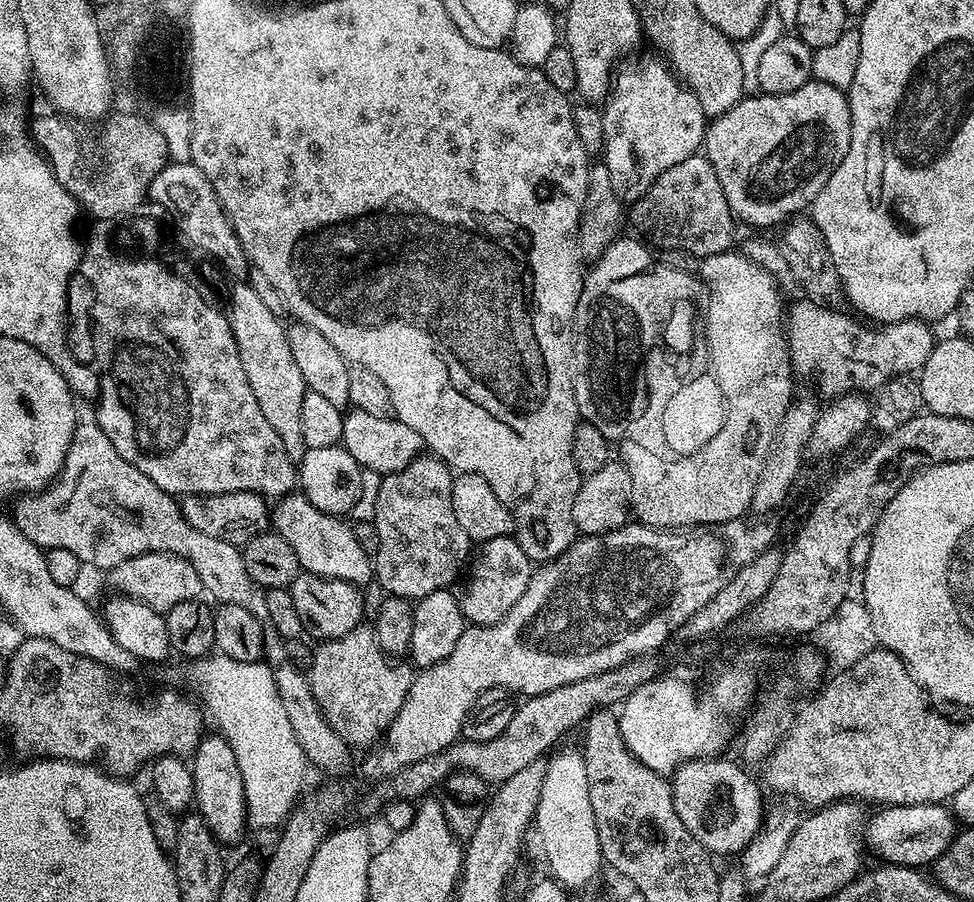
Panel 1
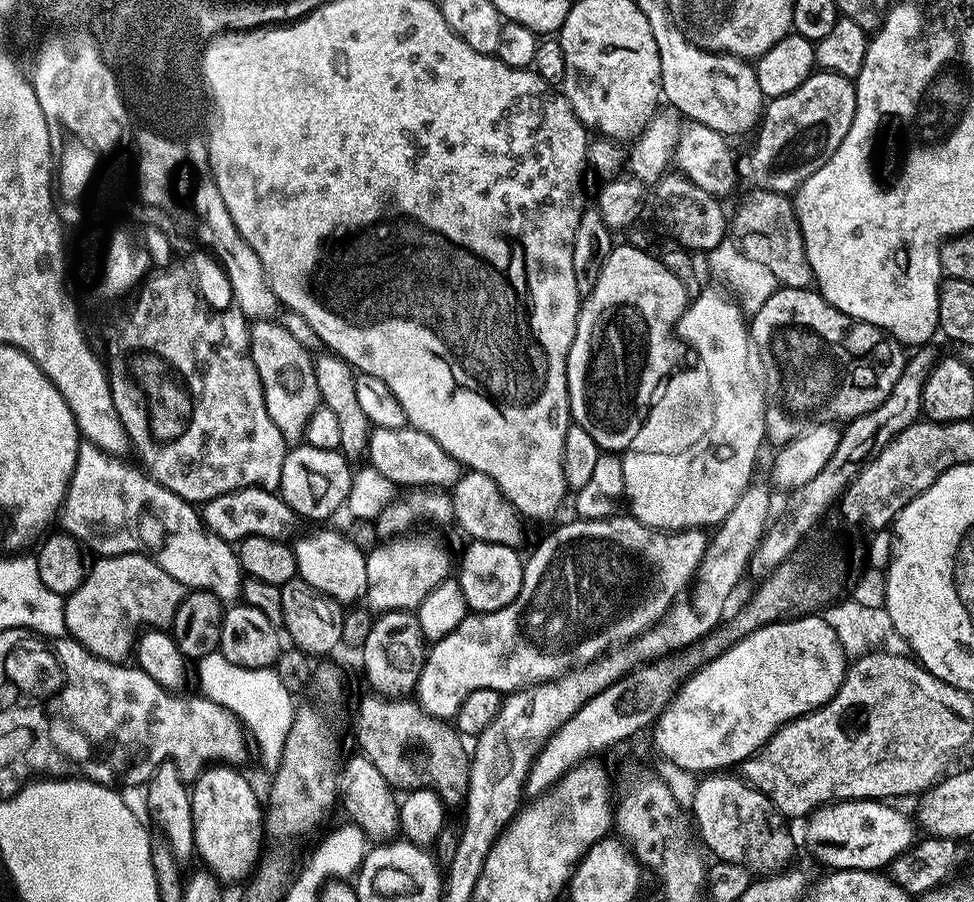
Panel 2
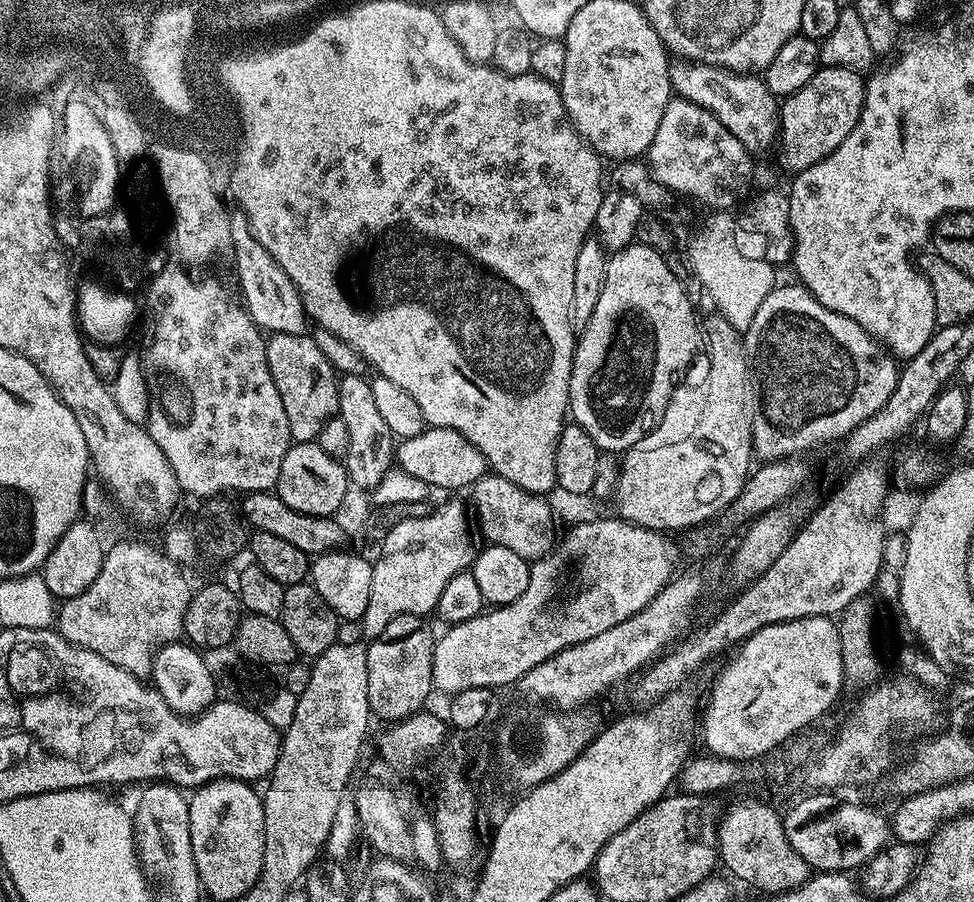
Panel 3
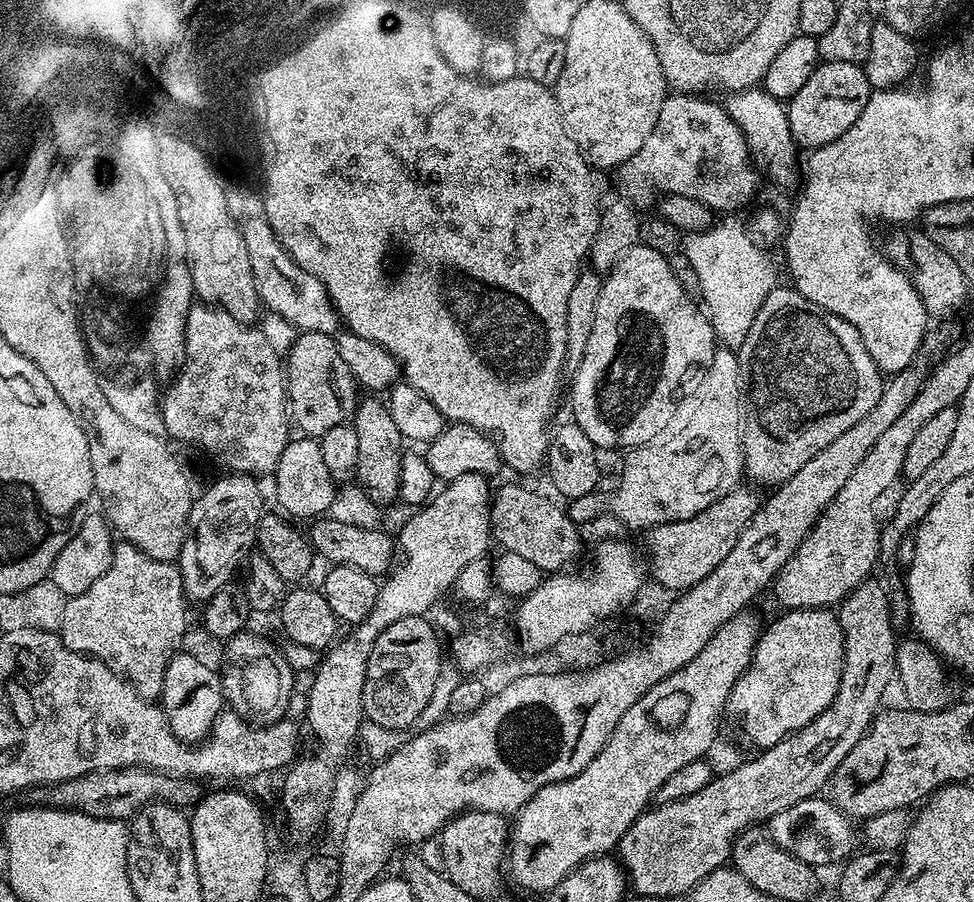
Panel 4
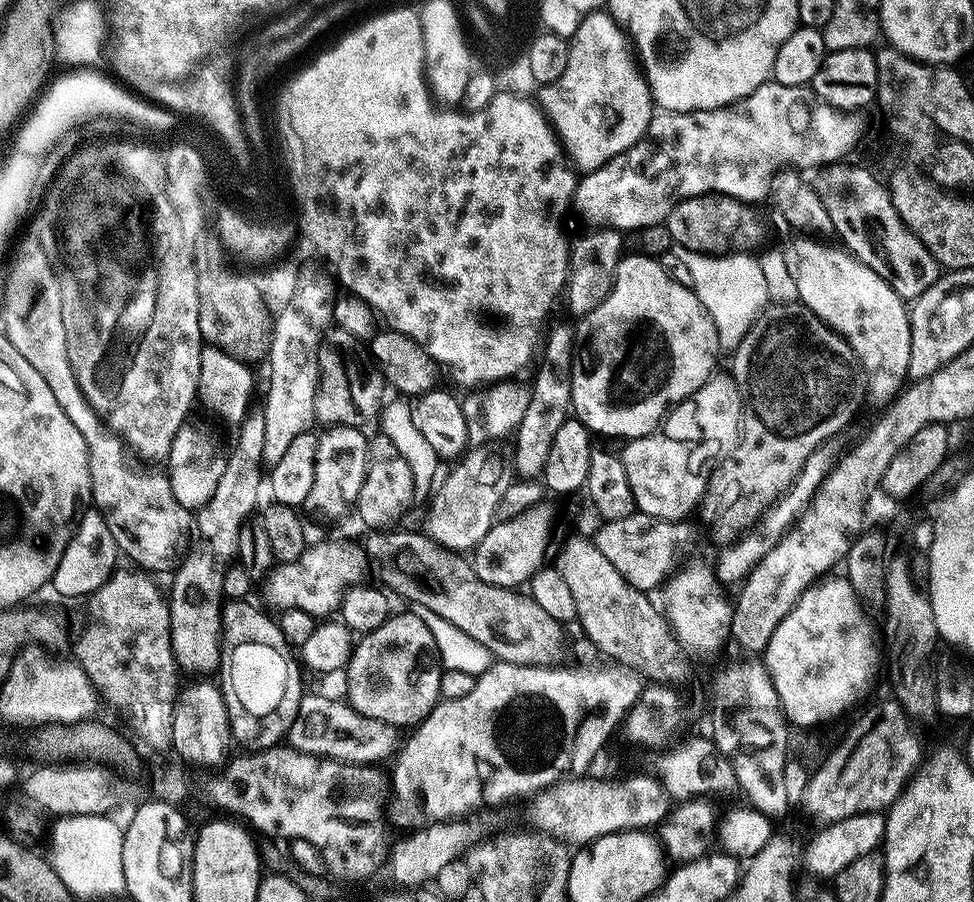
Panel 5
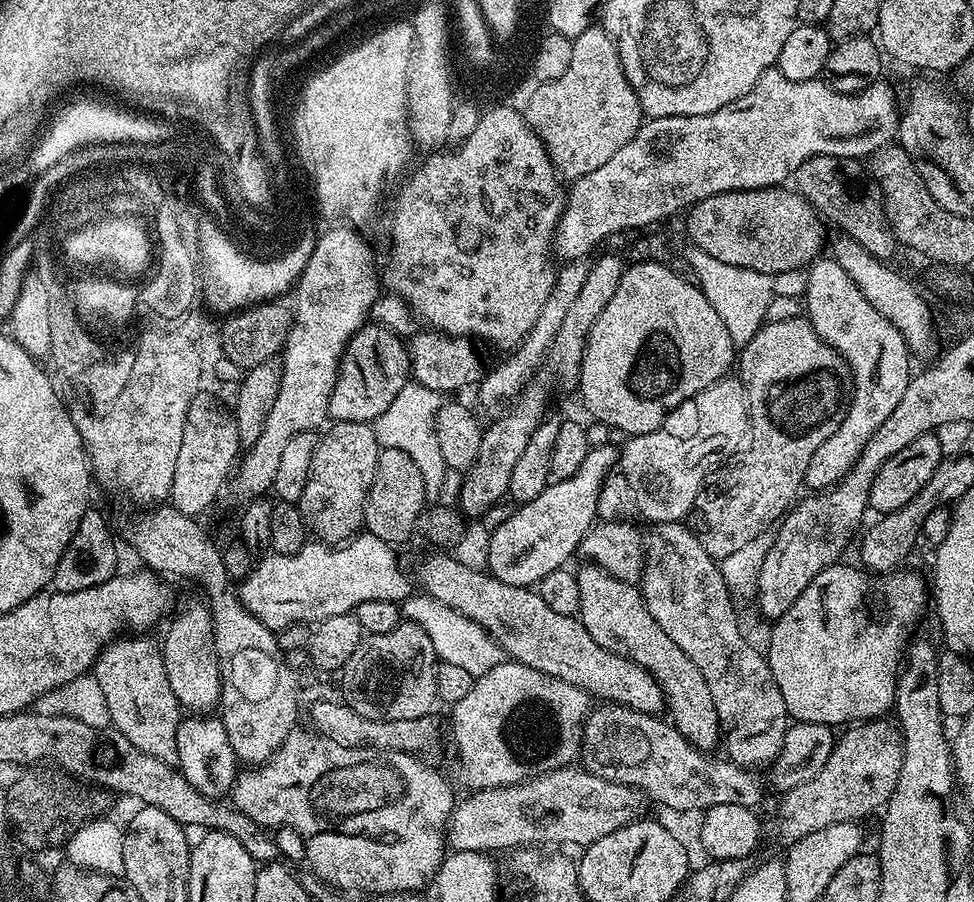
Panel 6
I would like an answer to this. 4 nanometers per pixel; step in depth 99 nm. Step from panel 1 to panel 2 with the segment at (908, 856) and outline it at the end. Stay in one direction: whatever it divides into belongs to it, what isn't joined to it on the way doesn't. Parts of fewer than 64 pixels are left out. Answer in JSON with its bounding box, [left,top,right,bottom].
[804,800,917,870]

